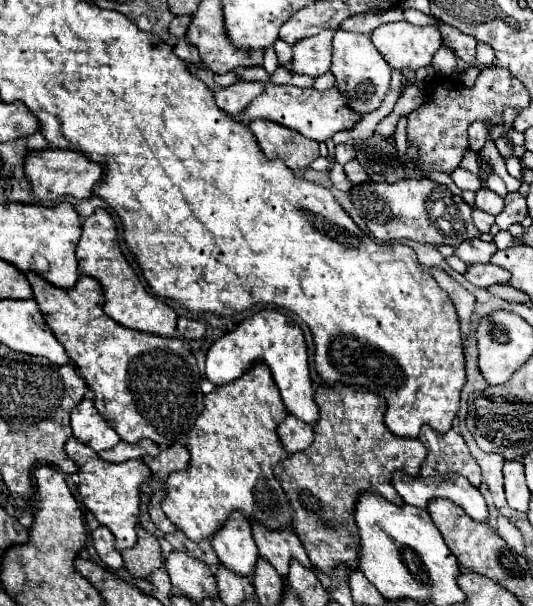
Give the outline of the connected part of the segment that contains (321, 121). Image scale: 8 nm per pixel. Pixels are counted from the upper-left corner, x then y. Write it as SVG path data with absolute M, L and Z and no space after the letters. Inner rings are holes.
M266 84L264 92L238 116L238 120L256 120L256 118L266 118L274 120L278 124L284 124L302 136L316 140L316 142L326 142L330 140L336 132L340 130L352 130L360 120L362 114L350 108L350 100L346 100L344 92L340 92L336 86L330 88L328 92L320 92L316 88L298 88L298 86L276 86L276 84Z

